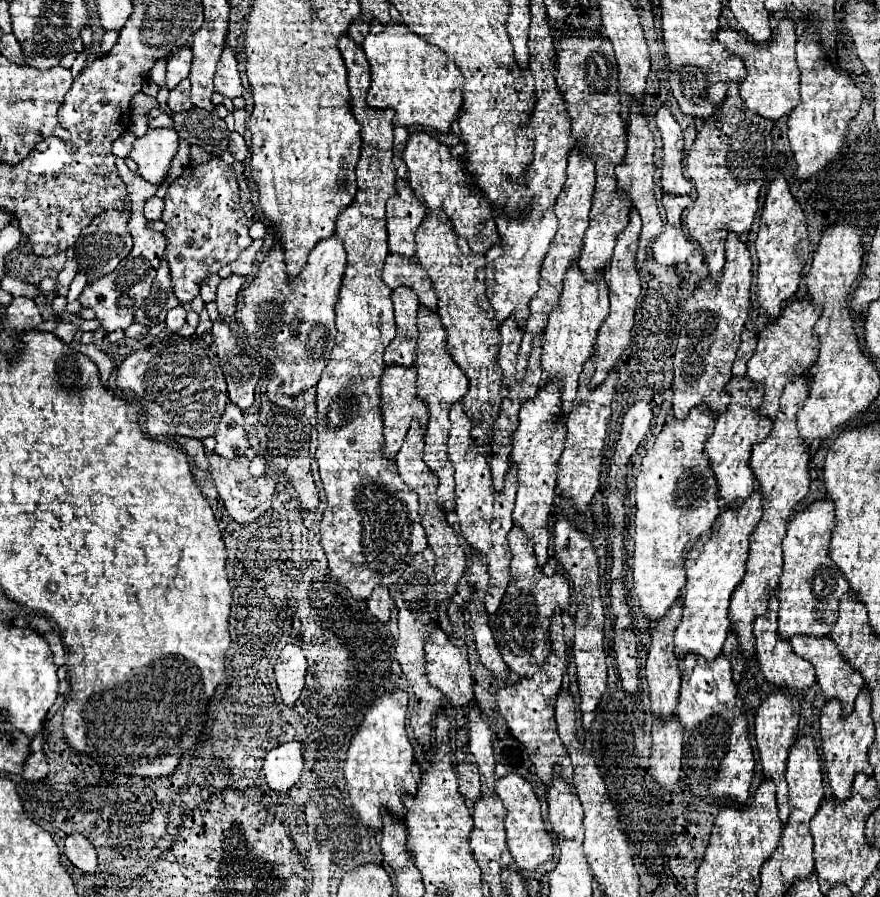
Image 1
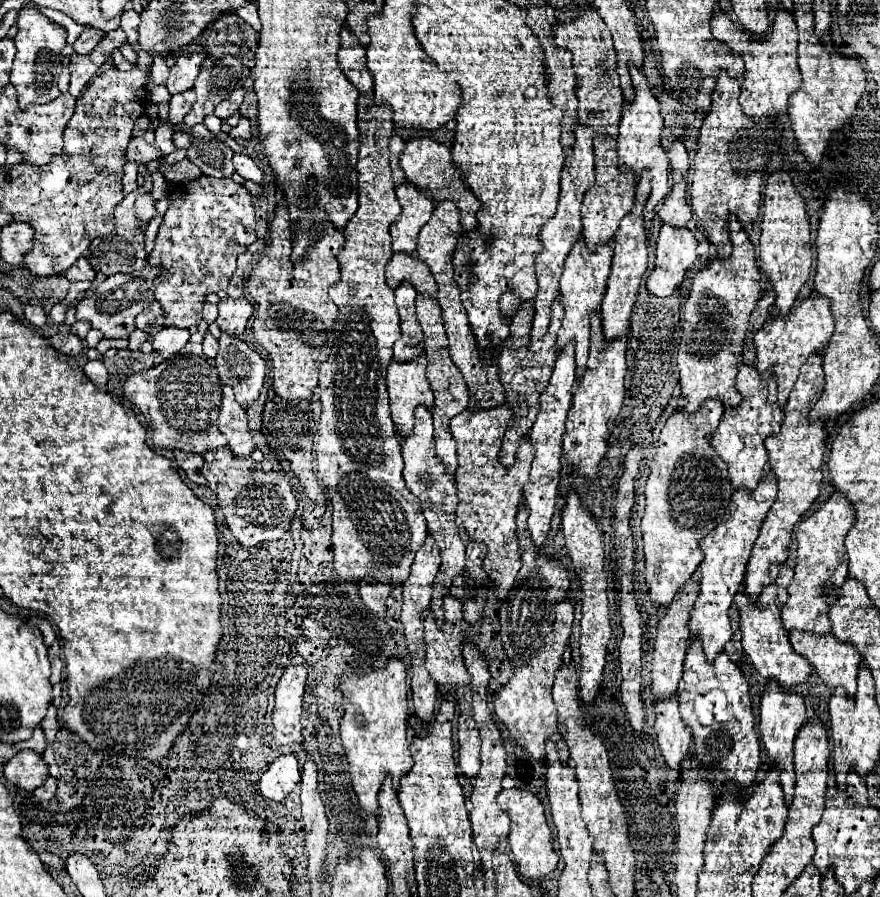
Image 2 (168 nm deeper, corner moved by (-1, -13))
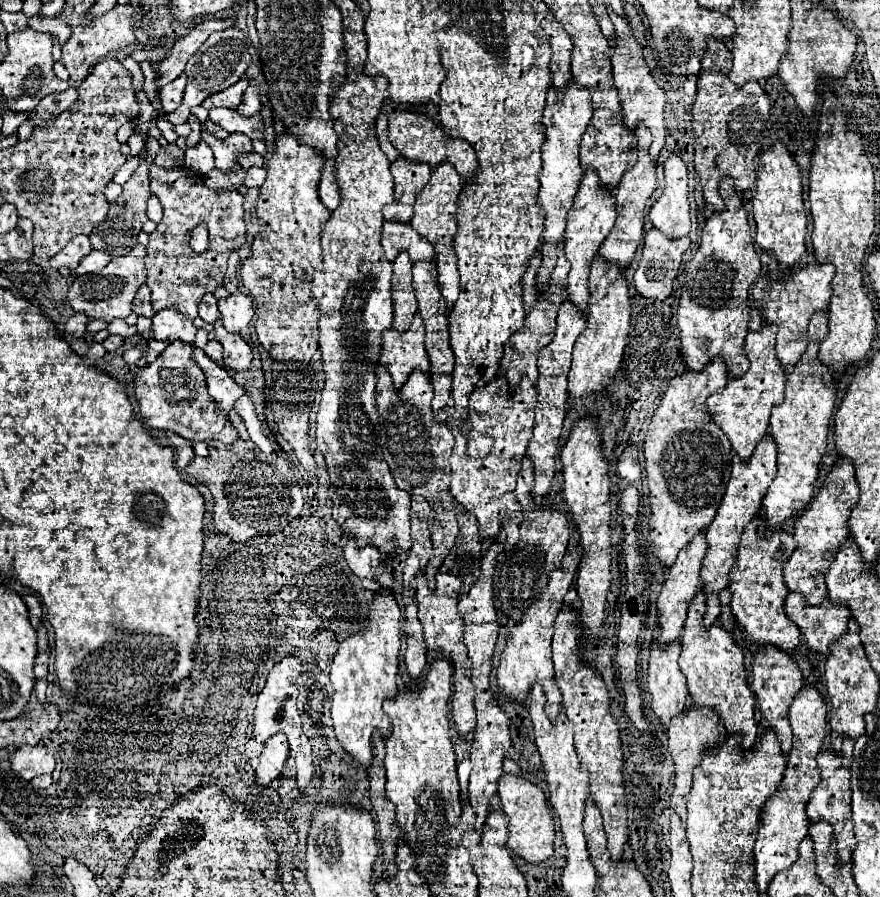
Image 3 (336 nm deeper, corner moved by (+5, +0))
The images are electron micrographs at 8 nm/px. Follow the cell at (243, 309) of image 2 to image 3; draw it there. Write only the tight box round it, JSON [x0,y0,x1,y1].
[219,294,255,334]

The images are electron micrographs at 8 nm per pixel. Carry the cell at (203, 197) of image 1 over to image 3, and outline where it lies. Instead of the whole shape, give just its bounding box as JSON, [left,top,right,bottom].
[145,164,245,320]

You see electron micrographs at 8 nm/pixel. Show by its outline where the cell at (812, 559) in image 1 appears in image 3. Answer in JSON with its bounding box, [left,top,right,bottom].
[785,458,859,602]

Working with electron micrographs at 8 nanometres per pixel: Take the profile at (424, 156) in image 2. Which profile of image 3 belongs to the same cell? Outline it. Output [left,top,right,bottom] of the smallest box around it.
[389,112,477,180]

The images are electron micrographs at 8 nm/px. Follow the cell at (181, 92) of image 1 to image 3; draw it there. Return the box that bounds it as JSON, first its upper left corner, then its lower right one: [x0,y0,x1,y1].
[159,74,187,112]

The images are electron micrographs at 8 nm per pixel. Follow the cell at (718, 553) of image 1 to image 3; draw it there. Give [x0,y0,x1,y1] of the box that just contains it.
[701,436,777,626]

